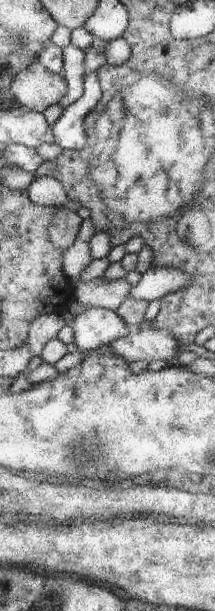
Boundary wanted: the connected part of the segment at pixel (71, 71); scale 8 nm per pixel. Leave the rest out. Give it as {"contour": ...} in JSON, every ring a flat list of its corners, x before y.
{"contour":[[71,44,64,49,64,69,68,84,68,95,60,101,64,109,75,104,85,94,84,80,86,79,86,52]]}

